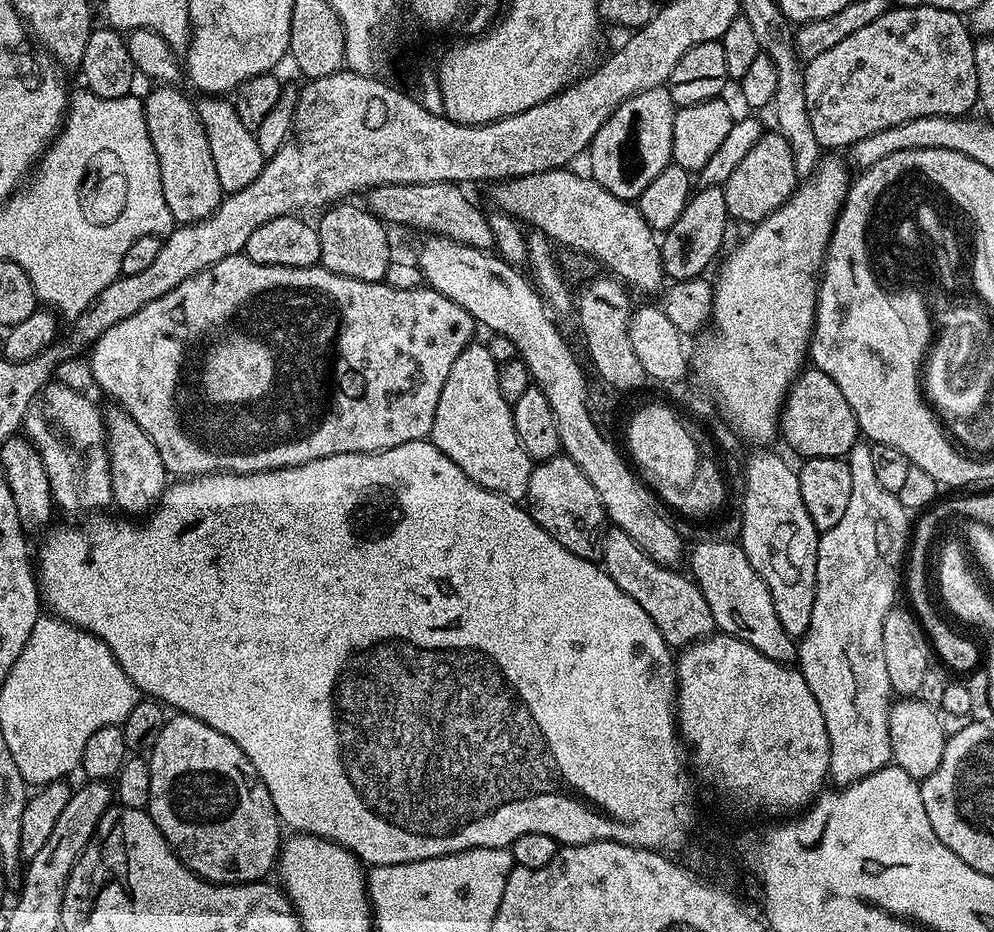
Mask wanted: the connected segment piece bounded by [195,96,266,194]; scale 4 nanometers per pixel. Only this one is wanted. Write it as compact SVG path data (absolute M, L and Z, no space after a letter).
M204 96L195 103L195 110L208 138L218 181L223 193L245 189L264 169L266 157L258 147L256 135L243 126L235 105L222 96Z

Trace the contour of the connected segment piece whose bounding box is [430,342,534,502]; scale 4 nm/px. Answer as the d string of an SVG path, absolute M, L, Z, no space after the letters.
M473 342L465 346L462 354L454 358L454 366L450 366L446 386L442 386L442 394L438 394L430 442L435 448L442 450L442 454L446 454L450 462L457 464L462 474L466 474L466 478L478 482L478 486L486 490L505 496L508 500L520 502L528 495L534 462L526 454L526 450L522 450L518 430L514 430L512 405L506 402L506 398L502 398L502 393L498 390L499 369L500 365L496 363L494 354L490 354L487 343Z

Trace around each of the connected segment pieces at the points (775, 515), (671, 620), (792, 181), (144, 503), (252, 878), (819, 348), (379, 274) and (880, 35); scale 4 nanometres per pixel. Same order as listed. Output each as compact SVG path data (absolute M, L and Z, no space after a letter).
M756 450L747 458L744 467L746 482L745 504L742 510L742 524L738 543L743 548L750 566L766 582L770 598L774 598L774 610L778 610L778 622L793 638L806 634L810 626L810 614L814 614L814 594L816 593L816 555L820 537L810 514L806 514L806 502L802 502L800 477L795 467L791 468L786 461L772 450Z
M615 526L609 527L604 533L602 554L599 563L604 573L619 586L646 614L650 614L650 622L658 626L662 638L673 650L683 650L697 640L713 635L716 623L710 614L710 606L706 606L706 598L702 598L696 581L684 576L680 570L654 562L643 550L626 534L626 530Z
M779 130L765 131L764 137L756 143L754 150L738 162L738 170L722 186L726 194L726 210L733 221L741 220L747 226L763 222L771 212L778 210L792 197L798 187L794 170L794 158L790 154L788 140L782 138Z
M112 406L109 412L103 413L103 418L115 507L120 507L124 511L121 513L132 518L147 514L160 503L160 498L170 480L169 473L164 471L162 454L158 454L158 446L150 442L146 430L142 430L142 426L138 426L138 422L134 422L134 418L123 408Z
M183 714L169 715L162 726L162 734L158 734L158 742L154 742L154 746L150 750L147 761L150 766L150 802L146 809L148 817L155 822L158 830L162 830L166 842L175 850L176 857L189 870L198 873L203 880L208 880L211 884L254 884L263 881L267 877L264 875L271 868L273 871L277 867L282 847L280 815L274 810L274 802L270 798L270 790L260 780L258 770L254 770L254 766L247 754L237 744L230 742L230 738L226 738L226 734L218 734L218 730L206 726L206 722L202 722L193 716Z
M878 162L874 166L863 169L851 181L848 187L848 196L840 205L840 214L836 217L836 225L832 231L832 237L828 243L828 253L824 259L824 271L820 273L820 288L816 291L816 326L812 329L810 341L810 360L822 374L834 378L834 386L842 390L846 402L850 402L850 410L854 410L856 425L860 427L861 433L872 444L885 444L894 446L894 450L902 450L906 458L934 436L934 424L923 411L921 395L912 387L915 383L914 370L917 368L916 361L919 359L918 339L912 336L900 324L896 312L884 304L884 296L874 292L872 275L870 280L864 280L864 262L852 254L850 240L854 224L850 222L848 208L856 200L856 192L860 192L866 184L866 180L876 174L874 167L878 168Z
M337 202L331 205L323 213L325 216L321 218L320 224L318 223L316 233L320 243L319 267L346 278L381 283L386 274L386 266L390 266L394 258L392 244L388 241L389 229L384 221L368 211L367 207L360 205L359 208L356 204L348 203L352 202Z
M892 6L886 14L874 18L870 26L850 34L850 38L842 38L838 46L830 46L830 50L822 50L818 58L807 61L804 64L804 81L810 127L821 149L848 150L862 138L878 134L878 130L890 130L890 126L898 126L914 118L968 116L971 108L975 109L978 104L974 36L961 13L930 6Z

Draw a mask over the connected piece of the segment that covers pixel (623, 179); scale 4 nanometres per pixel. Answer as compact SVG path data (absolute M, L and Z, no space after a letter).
M664 86L639 92L623 100L614 110L614 114L606 118L602 130L594 134L592 143L586 149L586 161L588 160L589 166L592 167L592 179L597 180L603 188L610 190L610 194L618 198L629 202L639 201L642 190L646 190L646 186L650 186L650 182L654 182L654 178L662 174L665 166L672 163L672 139L677 107Z

